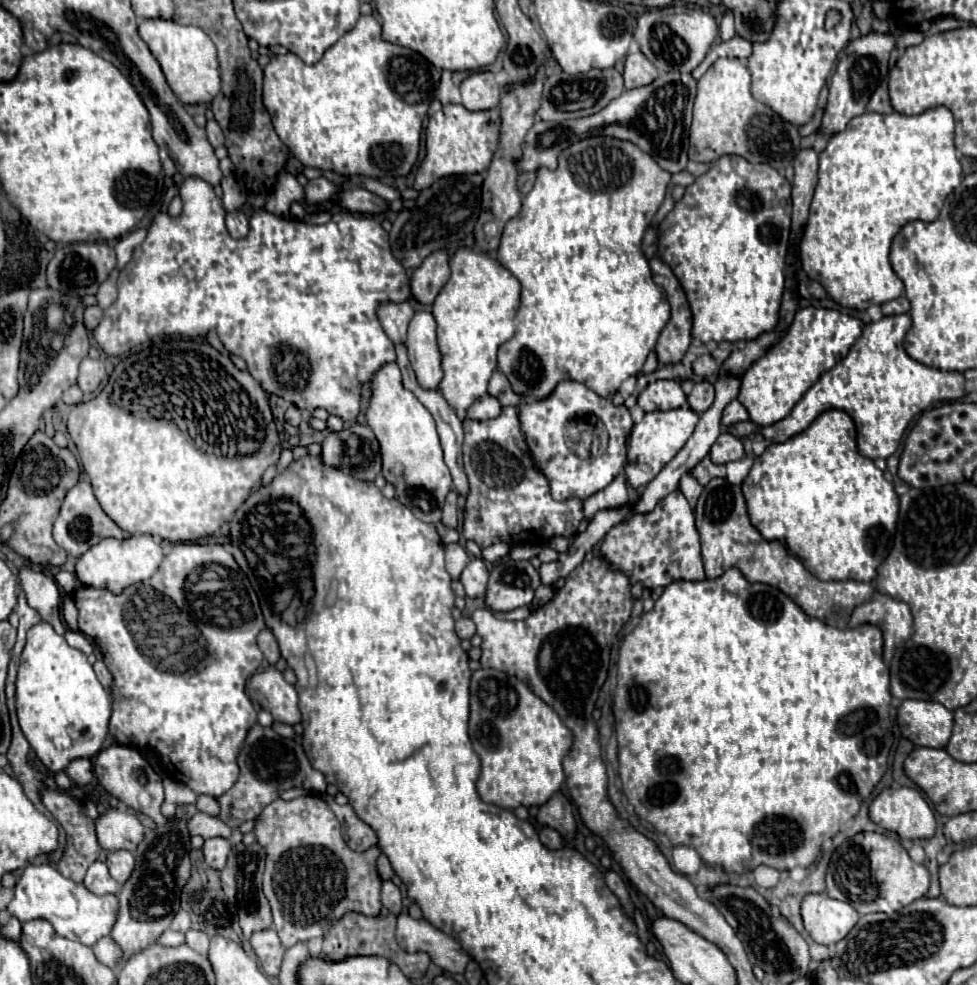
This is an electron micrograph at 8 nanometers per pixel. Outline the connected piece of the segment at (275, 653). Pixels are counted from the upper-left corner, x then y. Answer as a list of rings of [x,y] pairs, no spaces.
[[[263,628],[257,636],[257,644],[263,652],[263,656],[267,658],[269,664],[275,664],[279,660],[279,646],[277,646],[277,640],[273,636],[273,632],[269,628]]]

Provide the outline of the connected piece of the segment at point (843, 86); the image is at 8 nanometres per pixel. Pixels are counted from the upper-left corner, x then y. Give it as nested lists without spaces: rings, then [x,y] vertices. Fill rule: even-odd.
[[[905,32],[901,36],[893,34],[867,34],[857,40],[851,40],[849,46],[843,52],[843,58],[839,60],[833,76],[831,76],[831,86],[829,86],[829,96],[827,96],[827,106],[823,112],[821,120],[821,132],[823,134],[837,134],[843,132],[847,122],[867,110],[867,102],[875,88],[881,84],[881,80],[889,72],[889,54],[893,48],[907,48],[913,44],[919,44],[923,40],[921,32]]]

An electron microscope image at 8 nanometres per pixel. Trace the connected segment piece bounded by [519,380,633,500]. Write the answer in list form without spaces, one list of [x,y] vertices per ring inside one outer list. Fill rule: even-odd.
[[[571,380],[559,382],[547,398],[519,404],[519,422],[521,422],[521,432],[529,446],[533,464],[549,480],[551,496],[555,500],[567,500],[567,498],[585,500],[591,494],[603,490],[607,484],[611,484],[613,478],[623,470],[623,464],[627,460],[627,434],[633,426],[631,414],[625,406],[615,406],[611,398],[601,398],[579,382],[571,382]],[[583,414],[595,414],[595,418],[601,420],[607,428],[609,446],[603,452],[603,456],[579,458],[567,446],[565,426],[569,420]]]

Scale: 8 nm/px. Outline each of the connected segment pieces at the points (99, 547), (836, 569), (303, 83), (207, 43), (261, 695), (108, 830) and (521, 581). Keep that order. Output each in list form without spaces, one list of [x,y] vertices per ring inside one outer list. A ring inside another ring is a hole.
[[[137,534],[129,540],[115,540],[105,538],[103,542],[91,546],[79,560],[77,560],[77,578],[91,588],[109,588],[113,594],[121,594],[127,586],[145,582],[155,574],[163,560],[161,546],[149,534]]]
[[[843,410],[823,412],[807,430],[783,444],[771,444],[755,458],[749,476],[743,480],[743,496],[751,524],[765,540],[777,540],[787,546],[803,566],[819,580],[859,580],[871,582],[877,566],[887,558],[891,536],[895,532],[899,498],[883,472],[857,452],[857,432],[849,414]]]
[[[361,16],[359,22],[355,24],[353,30],[349,30],[345,36],[341,36],[333,46],[329,46],[323,54],[323,58],[317,64],[305,64],[297,54],[279,54],[273,56],[271,62],[265,66],[265,84],[263,84],[263,104],[267,108],[267,112],[271,114],[275,132],[279,134],[279,138],[287,144],[287,148],[291,150],[291,154],[303,164],[303,166],[313,166],[319,170],[331,170],[343,176],[355,176],[355,174],[363,174],[369,178],[383,178],[383,176],[407,176],[413,168],[413,164],[417,162],[419,156],[419,144],[421,144],[421,128],[423,128],[423,118],[427,116],[427,108],[433,100],[435,88],[439,84],[441,72],[429,64],[421,54],[403,48],[403,46],[395,46],[391,42],[385,42],[381,38],[381,24],[373,18],[373,16]]]
[[[141,20],[139,36],[161,64],[167,84],[183,104],[209,104],[221,88],[217,48],[211,38],[197,26],[181,26],[173,20]]]
[[[267,666],[263,672],[251,676],[247,684],[247,694],[251,700],[259,702],[273,720],[283,724],[301,722],[301,712],[297,708],[297,692],[285,682],[283,674],[275,666]]]
[[[107,810],[97,824],[97,838],[101,848],[115,852],[115,850],[129,850],[135,852],[137,844],[145,836],[143,824],[137,820],[135,812],[123,812],[123,810]]]
[[[503,558],[489,572],[485,606],[493,612],[509,612],[519,606],[527,606],[533,600],[537,586],[541,584],[539,572],[529,560]]]

